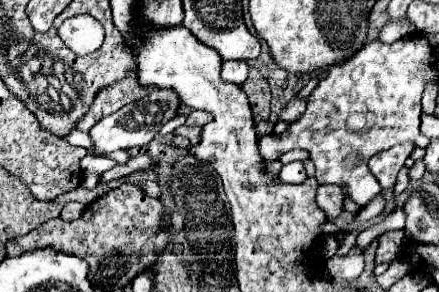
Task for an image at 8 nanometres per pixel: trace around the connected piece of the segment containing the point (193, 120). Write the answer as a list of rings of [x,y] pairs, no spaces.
[[[193,110],[191,114],[189,114],[189,118],[187,118],[187,126],[205,126],[207,122],[211,122],[213,118],[211,118],[211,114],[207,114],[207,112],[201,112],[201,110]]]

